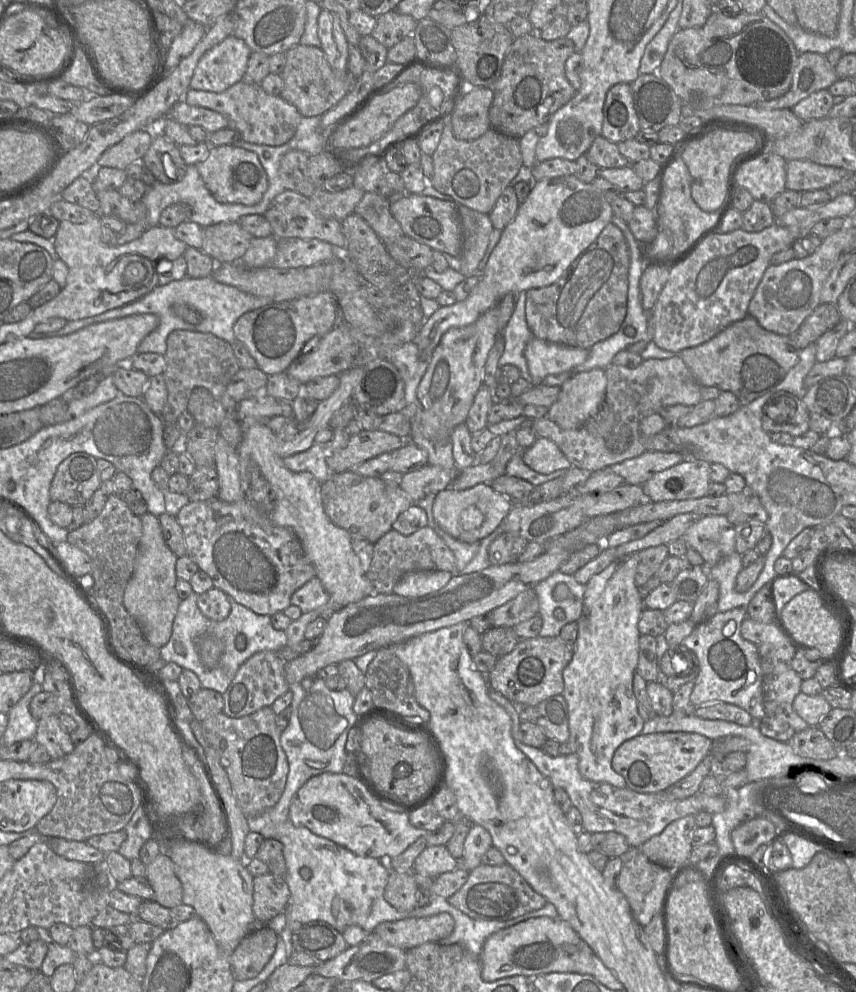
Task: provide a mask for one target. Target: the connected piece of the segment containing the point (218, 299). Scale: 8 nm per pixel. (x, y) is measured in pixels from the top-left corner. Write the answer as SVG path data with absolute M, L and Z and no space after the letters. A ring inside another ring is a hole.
M186 276L183 279L175 280L162 286L157 286L142 298L122 307L114 308L88 318L83 318L76 321L68 321L66 325L58 331L43 333L36 333L33 331L28 335L28 337L31 339L42 339L47 337L65 336L84 327L100 322L137 314L155 314L159 317L159 324L141 341L137 348L137 353L152 352L164 356L167 349L167 337L172 331L175 330L190 330L202 333L212 333L215 336L229 342L230 344L233 344L236 341L233 331L236 321L243 314L271 303L274 302L268 297L258 297L243 292L234 286L217 282L211 276L203 278L192 278ZM175 302L185 302L196 308L201 314L201 322L199 324L189 324L177 317L171 309L172 304Z

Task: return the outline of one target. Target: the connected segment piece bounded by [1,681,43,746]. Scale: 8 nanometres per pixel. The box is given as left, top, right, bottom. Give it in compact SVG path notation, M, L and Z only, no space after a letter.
M34 681L28 692L7 713L8 723L1 739L3 746L11 746L23 740L34 740L37 720L30 712L30 702L42 691L41 684Z

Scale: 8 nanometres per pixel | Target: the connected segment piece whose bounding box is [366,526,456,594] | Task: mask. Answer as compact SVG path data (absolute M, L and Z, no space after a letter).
M423 527L410 535L402 535L392 529L374 543L373 557L366 577L373 586L374 594L392 594L394 585L407 573L414 571L455 572L455 567L456 560L453 552L432 527Z

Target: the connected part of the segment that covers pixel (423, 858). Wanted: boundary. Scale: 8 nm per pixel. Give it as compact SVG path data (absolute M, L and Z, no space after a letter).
M445 845L427 846L415 859L413 872L436 878L437 876L454 871L458 868L456 860Z

